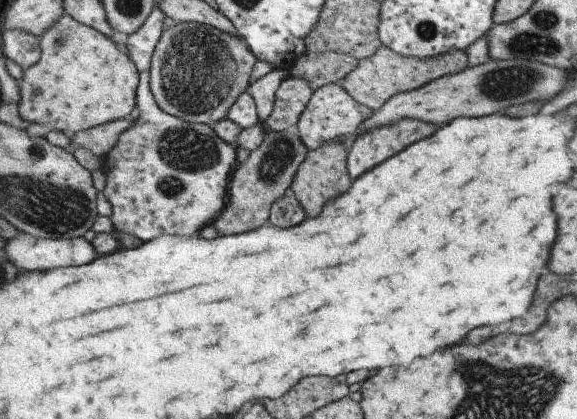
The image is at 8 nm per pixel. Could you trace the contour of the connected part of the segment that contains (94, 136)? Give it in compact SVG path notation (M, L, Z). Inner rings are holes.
M119 119L118 121L111 121L110 123L74 134L67 150L74 152L75 149L84 148L98 154L100 157L106 157L117 144L122 132L130 129L130 126L136 122L137 120L127 121Z

